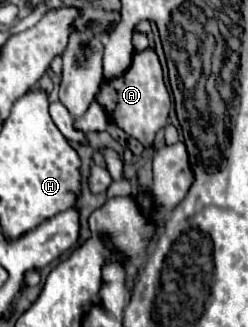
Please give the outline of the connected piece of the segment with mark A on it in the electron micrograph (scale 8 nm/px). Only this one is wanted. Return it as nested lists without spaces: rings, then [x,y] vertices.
[[[151,47],[133,53],[129,69],[115,79],[103,81],[95,99],[103,109],[107,109],[107,115],[117,123],[119,129],[123,129],[127,135],[135,137],[143,145],[151,145],[155,133],[167,125],[172,107],[171,96],[163,81],[159,57]]]

